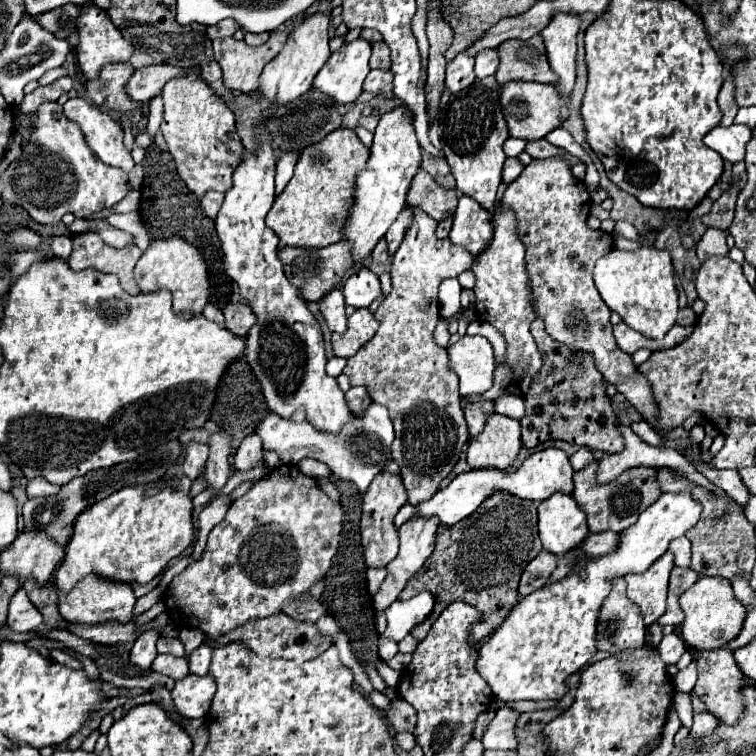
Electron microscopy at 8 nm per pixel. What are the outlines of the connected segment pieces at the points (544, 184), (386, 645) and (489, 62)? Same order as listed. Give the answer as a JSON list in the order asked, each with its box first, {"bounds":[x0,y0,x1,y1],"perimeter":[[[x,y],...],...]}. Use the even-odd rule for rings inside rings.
[{"bounds":[502,158,656,424],"perimeter":[[[546,158],[546,160],[532,160],[530,166],[522,170],[522,174],[506,188],[502,208],[504,210],[514,210],[516,214],[516,228],[518,228],[518,238],[526,246],[526,270],[530,278],[530,288],[532,288],[532,304],[536,310],[536,316],[544,320],[546,332],[550,334],[552,340],[566,344],[574,352],[586,352],[594,356],[598,372],[604,376],[604,380],[620,394],[624,394],[636,410],[644,416],[646,422],[656,424],[656,402],[652,396],[652,386],[650,382],[638,374],[636,366],[632,364],[630,354],[622,352],[616,344],[616,338],[612,334],[612,324],[610,324],[610,308],[604,304],[600,298],[596,284],[592,277],[594,264],[598,258],[610,252],[612,248],[612,236],[602,232],[602,230],[590,230],[586,226],[588,215],[590,214],[592,199],[584,182],[574,178],[570,164],[564,158]]]},{"bounds":[380,640,398,662],"perimeter":[[[382,640],[380,642],[380,658],[384,662],[390,662],[396,656],[396,652],[398,652],[398,644],[396,642],[392,642],[392,640]]]},{"bounds":[474,48,498,78],"perimeter":[[[486,48],[482,52],[476,54],[476,66],[474,66],[474,72],[478,78],[486,78],[486,76],[492,76],[496,70],[498,70],[498,50],[496,48]]]}]

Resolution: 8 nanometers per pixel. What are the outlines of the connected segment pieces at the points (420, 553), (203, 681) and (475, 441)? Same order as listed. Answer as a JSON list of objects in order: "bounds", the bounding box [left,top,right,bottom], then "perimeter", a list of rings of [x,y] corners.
[{"bounds":[374,516,440,610],"perimeter":[[[414,516],[414,520],[406,522],[402,528],[400,528],[400,552],[398,556],[386,566],[388,570],[388,576],[386,580],[382,582],[380,590],[374,594],[374,608],[376,610],[386,610],[396,598],[398,594],[404,590],[406,582],[412,578],[412,574],[426,562],[426,558],[432,554],[434,550],[434,544],[436,544],[436,530],[440,526],[440,520],[436,516],[432,518],[422,518],[422,516]]]},{"bounds":[170,676,214,718],"perimeter":[[[186,676],[174,682],[170,694],[174,708],[184,718],[204,718],[214,696],[214,680],[210,676]]]},{"bounds":[466,412,520,470],"perimeter":[[[492,412],[484,430],[468,442],[466,460],[470,468],[506,470],[516,460],[520,448],[520,422]]]}]

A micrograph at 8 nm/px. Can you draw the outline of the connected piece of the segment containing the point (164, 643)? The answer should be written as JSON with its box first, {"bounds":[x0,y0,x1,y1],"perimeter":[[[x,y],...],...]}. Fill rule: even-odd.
{"bounds":[158,638,186,656],"perimeter":[[[160,638],[158,640],[158,652],[172,654],[172,656],[186,656],[184,644],[178,638]]]}

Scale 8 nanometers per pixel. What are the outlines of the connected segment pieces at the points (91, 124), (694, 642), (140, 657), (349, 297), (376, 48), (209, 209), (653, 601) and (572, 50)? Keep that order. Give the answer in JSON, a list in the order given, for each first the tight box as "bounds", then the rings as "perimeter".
[{"bounds":[64,98,136,172],"perimeter":[[[70,98],[64,104],[64,114],[80,126],[86,144],[104,164],[122,168],[124,172],[134,168],[136,162],[124,146],[124,130],[108,112],[86,102],[84,98]]]},{"bounds":[680,576,746,652],"perimeter":[[[720,576],[700,578],[690,590],[682,594],[680,606],[686,614],[686,620],[682,624],[682,638],[688,646],[692,646],[694,652],[724,648],[730,640],[734,640],[740,634],[746,618],[744,604],[736,600],[730,582]]]},{"bounds":[130,614,168,670],"perimeter":[[[160,614],[156,620],[154,620],[158,626],[154,630],[148,630],[144,632],[132,646],[132,652],[130,652],[130,660],[134,660],[132,664],[146,670],[150,668],[150,664],[154,662],[154,658],[158,656],[156,652],[156,640],[158,640],[158,632],[168,624],[168,616],[166,614]]]},{"bounds":[344,268,382,308],"perimeter":[[[362,268],[360,272],[354,272],[346,280],[346,284],[344,284],[346,304],[354,306],[354,308],[366,308],[366,306],[370,306],[380,294],[382,294],[380,280],[368,268]]]},{"bounds":[370,42,392,70],"perimeter":[[[384,42],[372,44],[370,66],[372,66],[372,68],[382,68],[382,70],[388,70],[388,68],[392,66],[392,62],[390,62],[390,48],[388,48]]]},{"bounds":[202,192,224,220],"perimeter":[[[208,192],[208,194],[202,198],[202,208],[204,208],[206,216],[214,220],[216,214],[218,214],[218,210],[220,210],[220,206],[222,206],[222,202],[224,202],[224,196],[222,196],[222,194],[218,194],[218,192]]]},{"bounds":[624,552,674,626],"perimeter":[[[666,552],[646,572],[624,576],[628,582],[628,598],[640,608],[646,626],[656,622],[666,612],[666,590],[672,568],[674,556]]]},{"bounds":[542,12,580,96],"perimeter":[[[556,12],[550,24],[542,30],[548,60],[554,74],[560,76],[556,90],[562,96],[570,96],[576,78],[576,36],[580,30],[580,16],[574,12]]]}]

